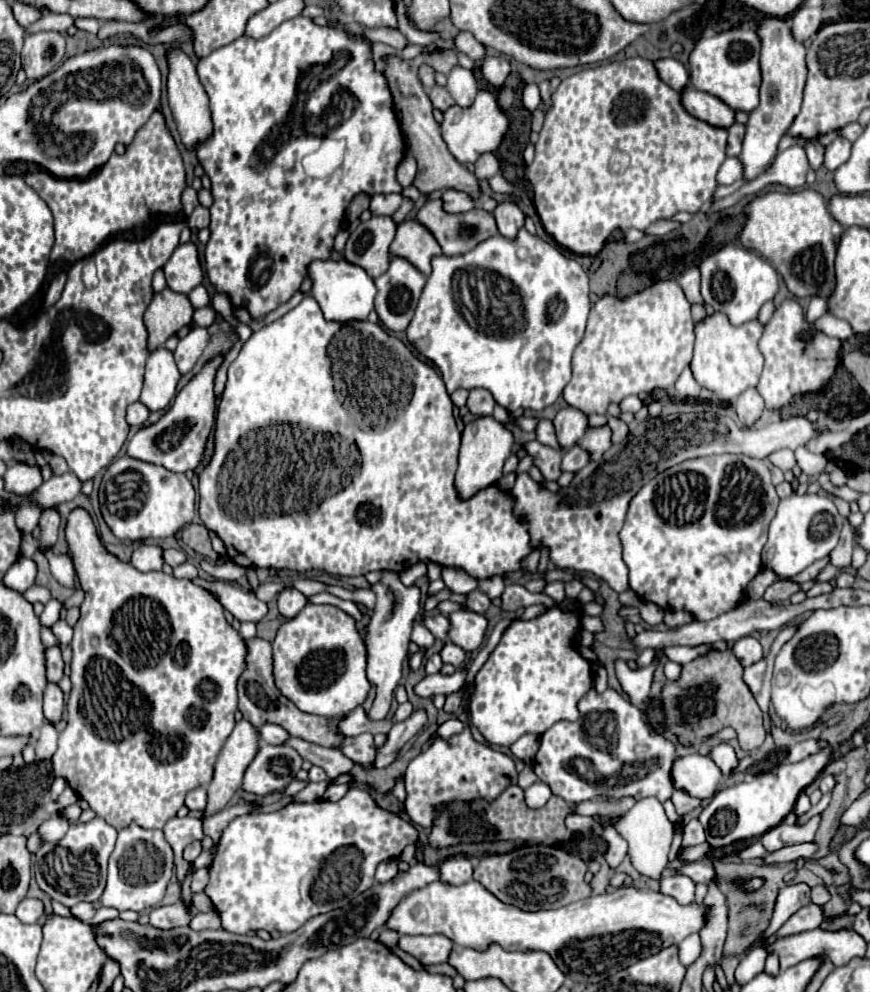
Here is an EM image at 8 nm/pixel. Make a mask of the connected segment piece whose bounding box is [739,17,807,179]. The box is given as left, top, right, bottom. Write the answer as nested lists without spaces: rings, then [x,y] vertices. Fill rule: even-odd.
[[[763,17],[757,25],[757,35],[761,39],[761,103],[755,111],[749,113],[747,133],[743,141],[743,153],[739,159],[745,165],[745,179],[755,179],[763,171],[767,171],[775,159],[779,139],[785,135],[789,125],[799,113],[803,85],[805,85],[805,45],[797,41],[791,33],[789,19],[779,17]]]

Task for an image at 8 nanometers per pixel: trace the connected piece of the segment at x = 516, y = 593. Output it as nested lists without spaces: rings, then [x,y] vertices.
[[[509,583],[505,593],[501,595],[501,609],[505,609],[505,611],[515,611],[515,609],[527,607],[531,603],[543,603],[545,607],[549,607],[555,601],[551,597],[547,597],[545,593],[531,595],[523,585],[517,585],[517,583]]]

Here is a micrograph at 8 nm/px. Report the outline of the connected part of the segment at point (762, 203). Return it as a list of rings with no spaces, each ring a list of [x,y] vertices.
[[[801,189],[793,193],[771,191],[757,195],[743,207],[743,213],[747,217],[739,233],[743,247],[771,261],[793,295],[829,297],[833,289],[833,259],[843,225],[829,215],[827,203],[817,191]]]

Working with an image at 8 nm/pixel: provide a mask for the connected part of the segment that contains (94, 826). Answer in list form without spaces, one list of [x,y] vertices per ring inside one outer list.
[[[101,817],[89,823],[71,825],[63,839],[57,843],[45,843],[35,853],[35,879],[41,891],[45,891],[53,901],[67,907],[79,901],[99,901],[107,883],[107,859],[113,851],[117,831]]]

